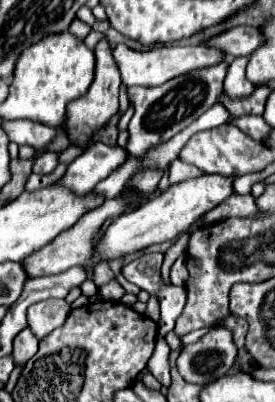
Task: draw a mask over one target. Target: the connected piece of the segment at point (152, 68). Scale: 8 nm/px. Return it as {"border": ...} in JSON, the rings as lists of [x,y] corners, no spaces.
{"border":[[[117,44],[111,52],[121,70],[121,82],[127,88],[131,88],[131,86],[161,86],[175,76],[191,72],[193,68],[213,66],[225,58],[223,52],[219,52],[217,48],[209,48],[209,46],[155,46],[147,52],[139,52],[125,44]]]}

